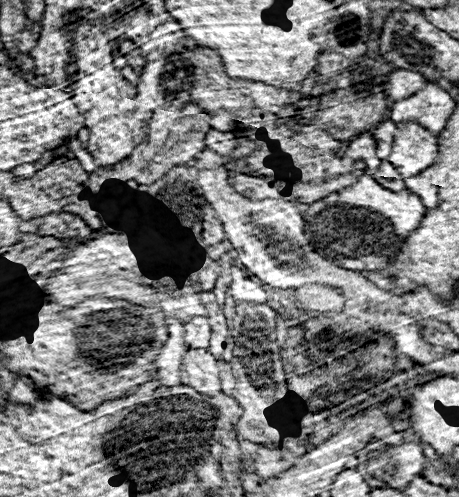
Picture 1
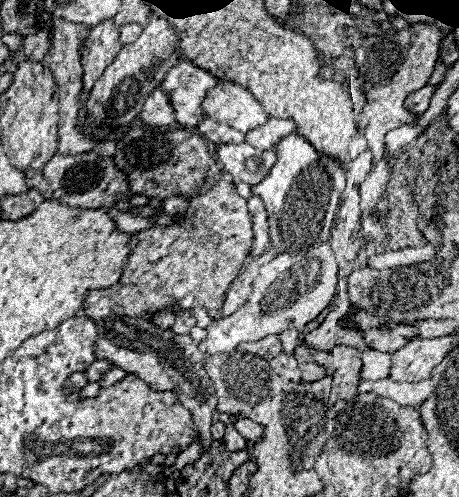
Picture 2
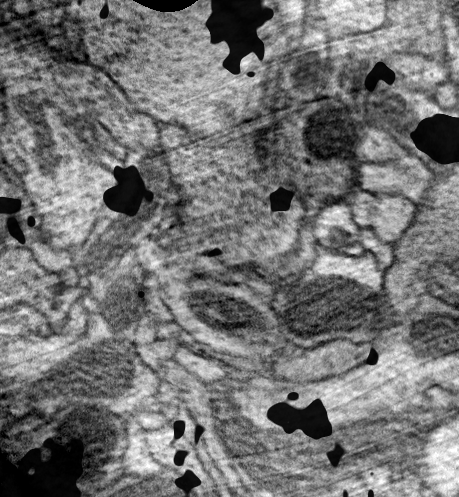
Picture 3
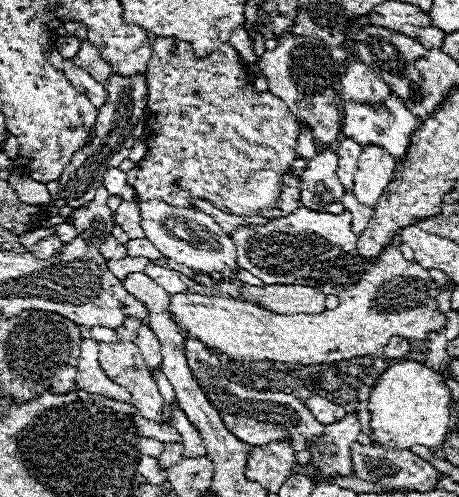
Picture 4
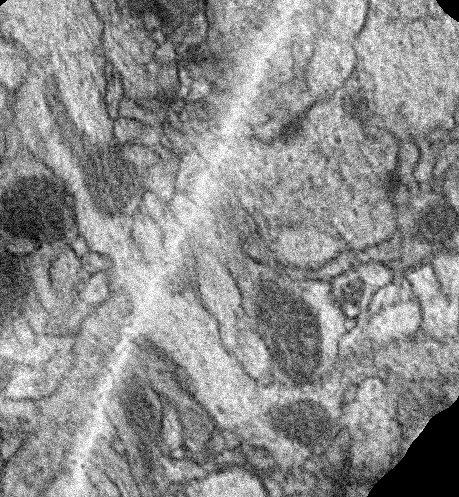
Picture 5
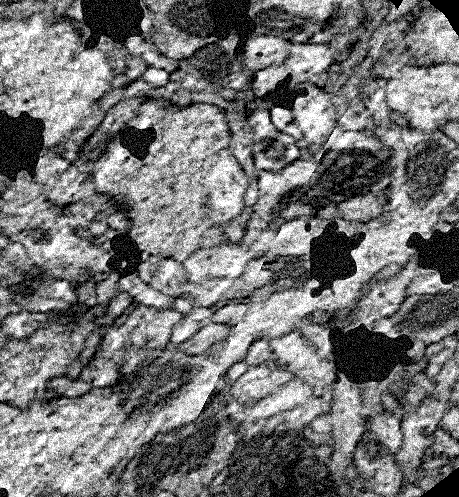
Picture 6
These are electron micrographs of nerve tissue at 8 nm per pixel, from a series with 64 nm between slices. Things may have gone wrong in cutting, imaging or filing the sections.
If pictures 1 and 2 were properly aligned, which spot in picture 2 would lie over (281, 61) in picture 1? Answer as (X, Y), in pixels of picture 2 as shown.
(103, 242)

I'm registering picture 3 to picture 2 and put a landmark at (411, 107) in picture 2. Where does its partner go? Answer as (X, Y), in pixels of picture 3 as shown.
(421, 390)

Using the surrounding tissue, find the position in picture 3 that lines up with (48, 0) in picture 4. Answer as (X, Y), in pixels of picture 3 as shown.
(55, 82)

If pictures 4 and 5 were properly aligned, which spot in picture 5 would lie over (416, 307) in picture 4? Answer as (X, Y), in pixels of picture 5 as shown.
(303, 445)

